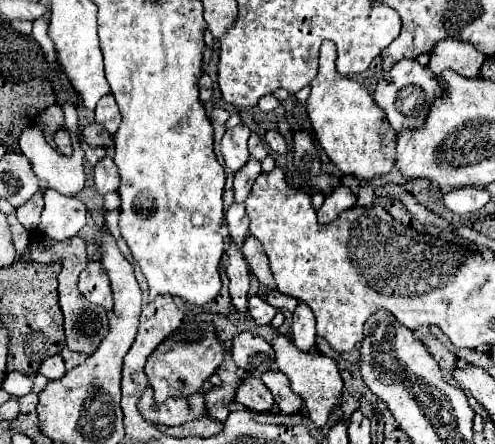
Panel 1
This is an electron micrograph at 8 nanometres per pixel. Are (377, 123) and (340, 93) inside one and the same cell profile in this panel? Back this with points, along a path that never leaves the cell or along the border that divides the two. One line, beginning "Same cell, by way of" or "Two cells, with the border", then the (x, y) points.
Same cell, by way of (354, 117)

